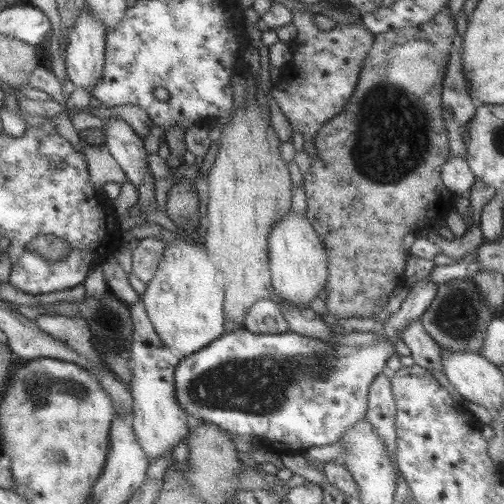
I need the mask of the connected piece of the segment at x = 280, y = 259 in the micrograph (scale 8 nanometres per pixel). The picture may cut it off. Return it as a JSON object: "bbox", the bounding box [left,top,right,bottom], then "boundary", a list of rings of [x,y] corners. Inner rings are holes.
{"bbox":[268,210,329,308],"boundary":[[[291,210],[269,232],[268,244],[271,283],[275,294],[298,308],[310,306],[320,290],[327,285],[329,275],[326,248],[311,222],[306,215],[299,216]]]}

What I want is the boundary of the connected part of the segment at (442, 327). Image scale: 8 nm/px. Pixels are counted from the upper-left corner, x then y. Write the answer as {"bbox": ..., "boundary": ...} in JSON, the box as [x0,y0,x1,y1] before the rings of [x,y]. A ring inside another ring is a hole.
{"bbox":[419,278,495,353],"boundary":[[[466,278],[437,283],[432,302],[424,309],[424,314],[419,319],[425,332],[439,347],[452,352],[480,353],[484,346],[488,323],[495,316],[495,310],[484,300],[474,279]]]}

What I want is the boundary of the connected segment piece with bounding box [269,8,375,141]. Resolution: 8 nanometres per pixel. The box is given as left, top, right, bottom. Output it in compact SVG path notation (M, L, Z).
M316 8L310 13L292 12L292 24L297 28L296 39L290 43L292 45L292 80L288 80L286 84L284 84L284 80L278 80L269 92L290 122L291 130L294 133L301 132L305 140L313 139L313 141L320 128L328 120L334 119L340 112L343 112L345 104L352 98L364 59L366 59L368 51L372 49L375 38L373 32L370 32L364 24L346 26L346 24L338 23L329 31L320 30L314 23L315 12Z

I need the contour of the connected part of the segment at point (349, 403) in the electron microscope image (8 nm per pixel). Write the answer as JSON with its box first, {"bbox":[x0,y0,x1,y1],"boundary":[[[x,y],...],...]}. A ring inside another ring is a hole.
{"bbox":[174,329,397,453],"boundary":[[[238,329],[231,333],[226,332],[220,338],[214,340],[190,356],[181,357],[180,362],[176,365],[174,371],[175,397],[177,403],[185,410],[189,416],[193,418],[201,418],[217,424],[219,427],[226,429],[234,435],[239,434],[243,437],[248,435],[264,438],[266,442],[270,442],[272,446],[278,448],[280,446],[286,448],[288,453],[303,453],[312,447],[319,447],[337,443],[343,437],[343,434],[352,428],[357,422],[365,418],[368,408],[368,393],[370,385],[376,376],[383,371],[387,371],[387,360],[393,354],[397,354],[394,345],[390,344],[388,339],[380,337],[374,333],[361,333],[353,330],[347,330],[345,334],[334,334],[333,338],[328,342],[324,342],[319,338],[302,336],[294,331],[288,331],[284,334],[254,334],[249,330]]]}

